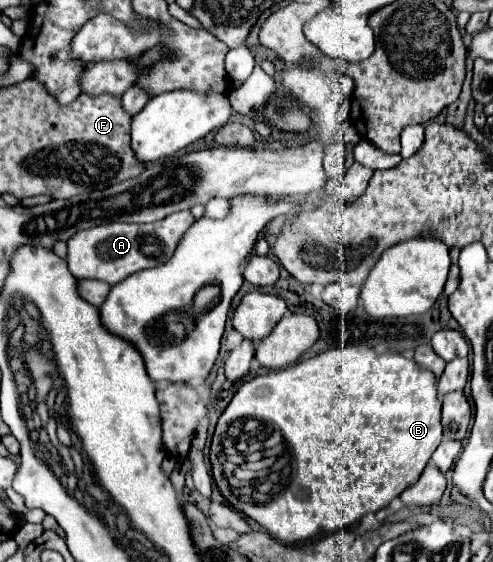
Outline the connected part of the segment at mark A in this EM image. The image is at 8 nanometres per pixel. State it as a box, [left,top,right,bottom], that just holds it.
[68,210,196,284]

